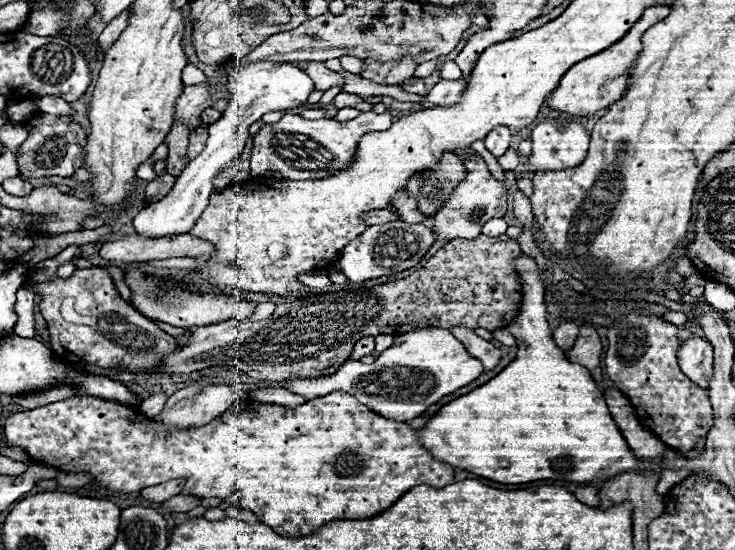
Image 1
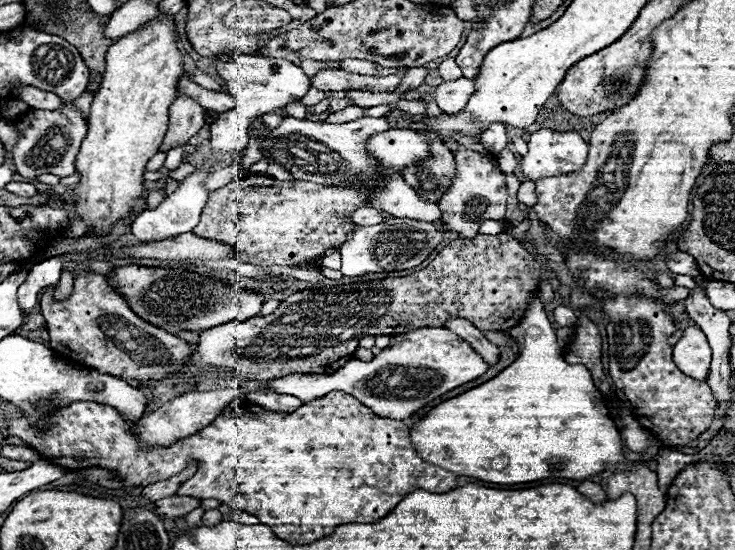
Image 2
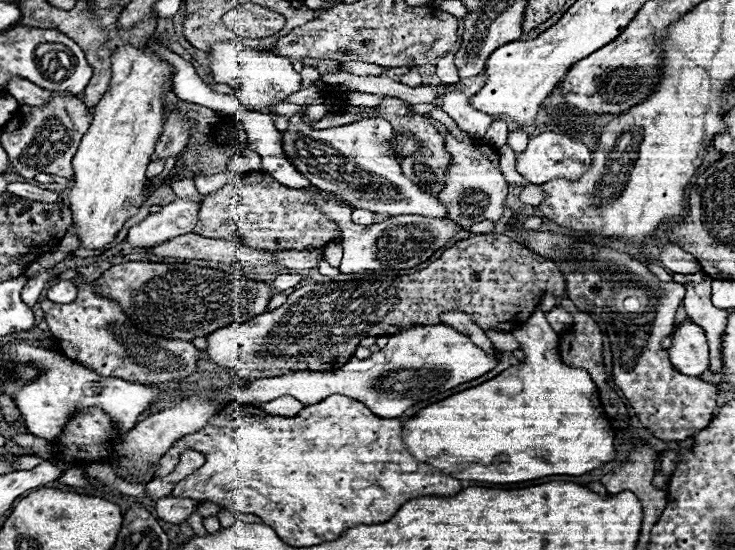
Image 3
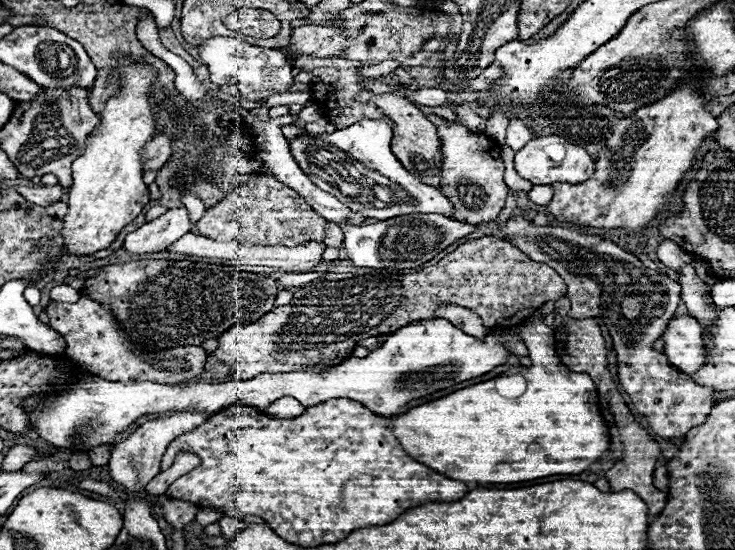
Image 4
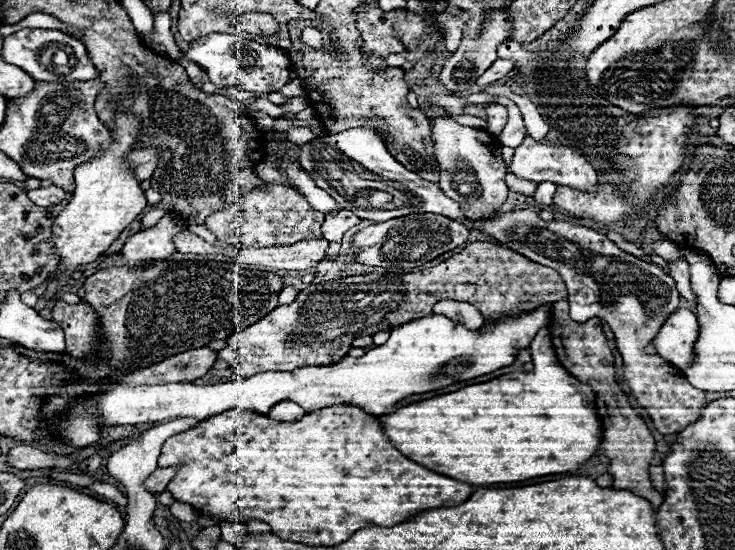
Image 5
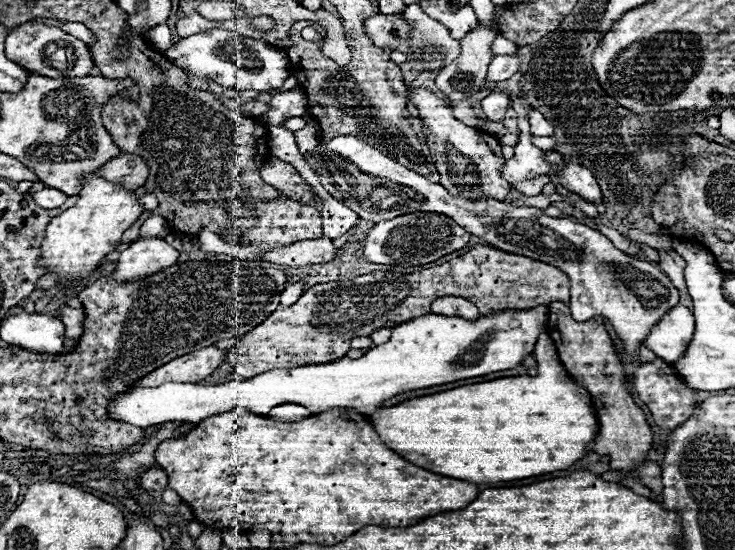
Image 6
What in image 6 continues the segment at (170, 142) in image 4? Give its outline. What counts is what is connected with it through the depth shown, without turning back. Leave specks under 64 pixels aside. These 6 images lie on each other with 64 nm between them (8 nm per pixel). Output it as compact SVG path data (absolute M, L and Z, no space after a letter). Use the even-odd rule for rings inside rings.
M122 154L100 168L100 176L112 182L120 182L130 190L142 186L148 178L148 164L138 154Z

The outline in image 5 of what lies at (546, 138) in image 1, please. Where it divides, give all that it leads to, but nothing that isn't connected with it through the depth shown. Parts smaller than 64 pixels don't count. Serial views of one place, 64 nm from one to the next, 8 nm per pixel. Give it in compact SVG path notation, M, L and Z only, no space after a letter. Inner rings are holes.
M530 136L516 148L514 160L510 170L524 180L532 180L532 182L554 182L554 184L562 184L568 188L576 188L576 190L596 190L596 170L590 166L588 158L584 154L580 154L574 148L568 148L558 141L536 142Z

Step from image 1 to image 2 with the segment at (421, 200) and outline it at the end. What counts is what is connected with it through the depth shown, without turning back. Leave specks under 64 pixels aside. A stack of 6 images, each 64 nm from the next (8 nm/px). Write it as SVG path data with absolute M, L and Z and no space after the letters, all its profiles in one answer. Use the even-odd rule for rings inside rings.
M438 138L432 140L432 154L434 158L412 164L404 170L404 180L424 198L432 204L438 204L442 194L446 194L454 174L456 174L456 158L446 148L446 144Z

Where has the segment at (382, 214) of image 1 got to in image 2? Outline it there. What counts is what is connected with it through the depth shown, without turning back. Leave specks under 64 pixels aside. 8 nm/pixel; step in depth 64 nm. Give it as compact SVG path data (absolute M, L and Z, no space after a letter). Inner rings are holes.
M360 208L360 210L356 210L356 212L352 214L352 220L354 220L356 224L360 224L360 226L372 226L372 224L384 222L382 212L378 212L378 210L374 210L374 208Z

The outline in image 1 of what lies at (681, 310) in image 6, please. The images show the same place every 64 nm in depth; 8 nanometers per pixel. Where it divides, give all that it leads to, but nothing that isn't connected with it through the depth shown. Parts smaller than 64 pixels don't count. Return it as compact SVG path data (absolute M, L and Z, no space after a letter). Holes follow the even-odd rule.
M692 336L688 340L684 340L684 344L680 346L678 352L678 362L682 372L696 384L700 384L700 388L708 390L708 384L712 380L712 372L714 372L714 358L712 358L712 346L708 342L704 342L700 336Z

